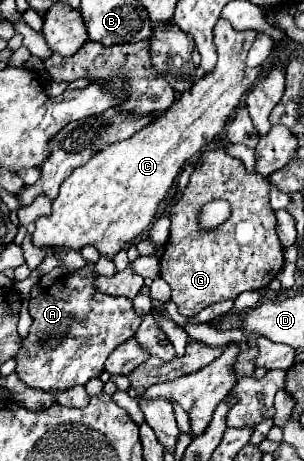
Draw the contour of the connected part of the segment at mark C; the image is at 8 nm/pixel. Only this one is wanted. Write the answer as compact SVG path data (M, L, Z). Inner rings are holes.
M220 18L214 28L214 46L218 52L218 62L214 66L214 72L208 72L206 76L194 80L190 90L182 92L180 98L174 100L174 104L166 112L154 116L154 120L146 124L142 130L138 130L132 138L110 144L108 148L94 154L88 164L76 168L62 182L60 194L52 202L50 218L36 220L32 244L38 248L68 246L74 250L80 250L82 246L90 244L90 246L96 246L100 254L106 254L112 258L120 248L124 248L126 242L132 242L136 236L140 236L152 224L158 204L166 198L166 194L174 186L174 180L184 168L184 164L192 160L204 146L208 146L224 130L226 122L238 108L240 100L252 90L252 84L266 74L268 66L272 66L272 64L262 64L256 68L246 66L246 56L256 38L258 38L258 30L246 30L242 34L236 34L236 30L226 20Z

